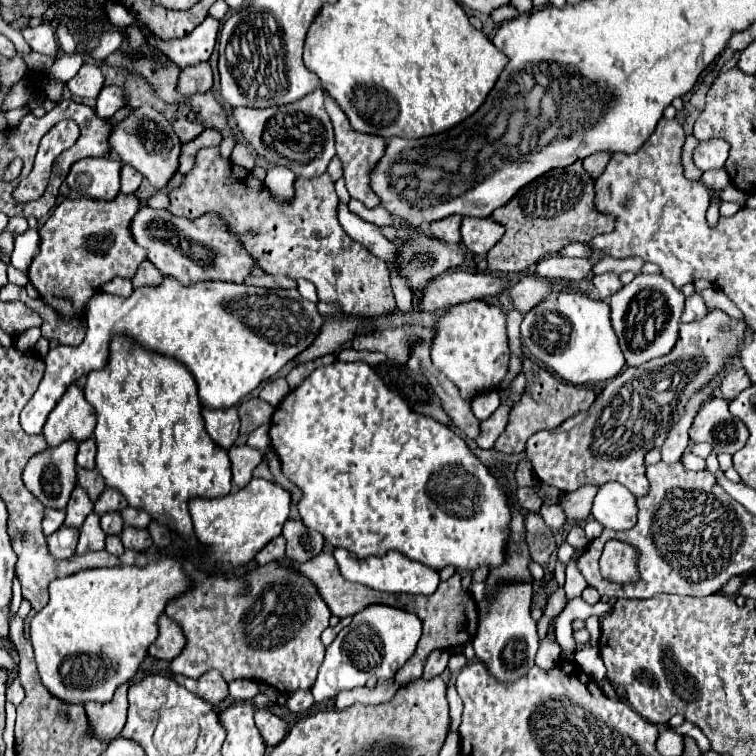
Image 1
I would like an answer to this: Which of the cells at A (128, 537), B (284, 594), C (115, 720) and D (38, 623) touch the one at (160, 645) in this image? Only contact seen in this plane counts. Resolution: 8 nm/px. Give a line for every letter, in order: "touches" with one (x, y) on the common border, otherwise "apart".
A: apart
B: touches (182, 632)
C: apart
D: touches (157, 632)

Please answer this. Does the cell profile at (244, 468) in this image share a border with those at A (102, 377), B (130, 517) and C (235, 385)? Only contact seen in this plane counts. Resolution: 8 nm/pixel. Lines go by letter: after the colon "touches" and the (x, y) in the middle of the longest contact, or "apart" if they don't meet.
A: touches (230, 466)
B: apart
C: apart

